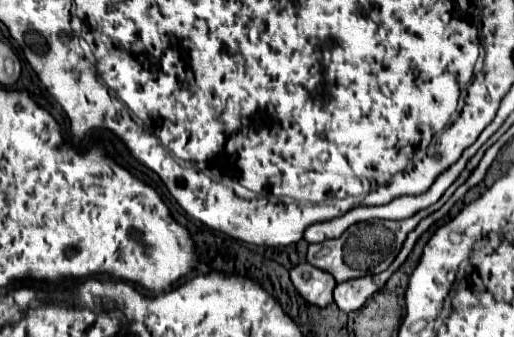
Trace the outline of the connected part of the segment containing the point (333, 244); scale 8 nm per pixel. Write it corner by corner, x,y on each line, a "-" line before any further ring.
419,212
419,214
405,218
405,220
367,220
367,222
353,224
343,232
341,238
325,240
319,244
309,244
307,262
333,274
333,278
337,282
353,280
353,278
367,276
367,274
379,274
389,268
389,264
399,254
407,234
419,224
419,220
423,216
427,216
427,212
425,214

